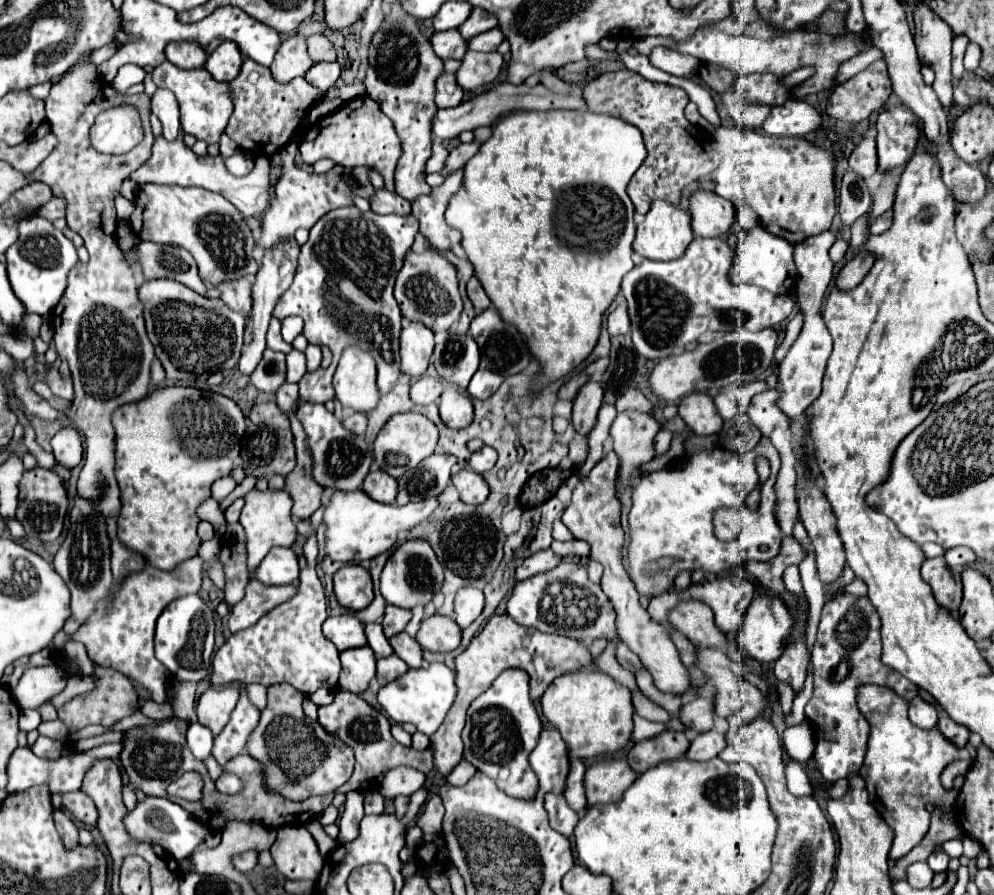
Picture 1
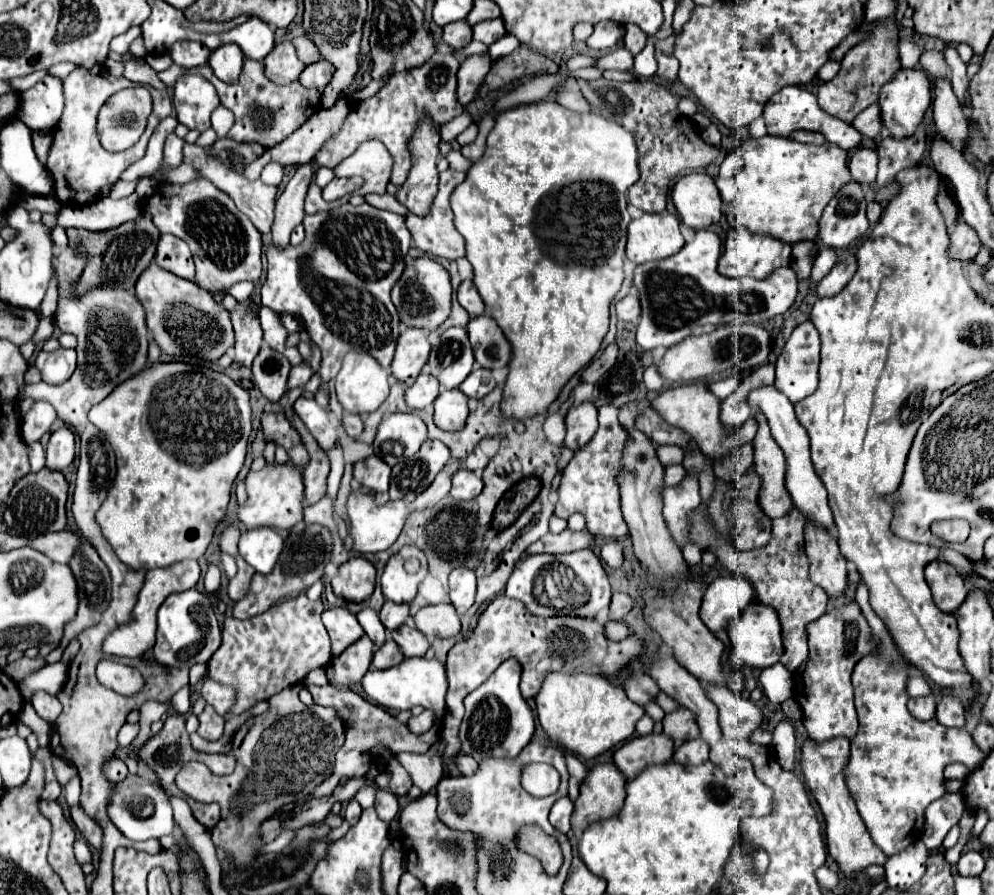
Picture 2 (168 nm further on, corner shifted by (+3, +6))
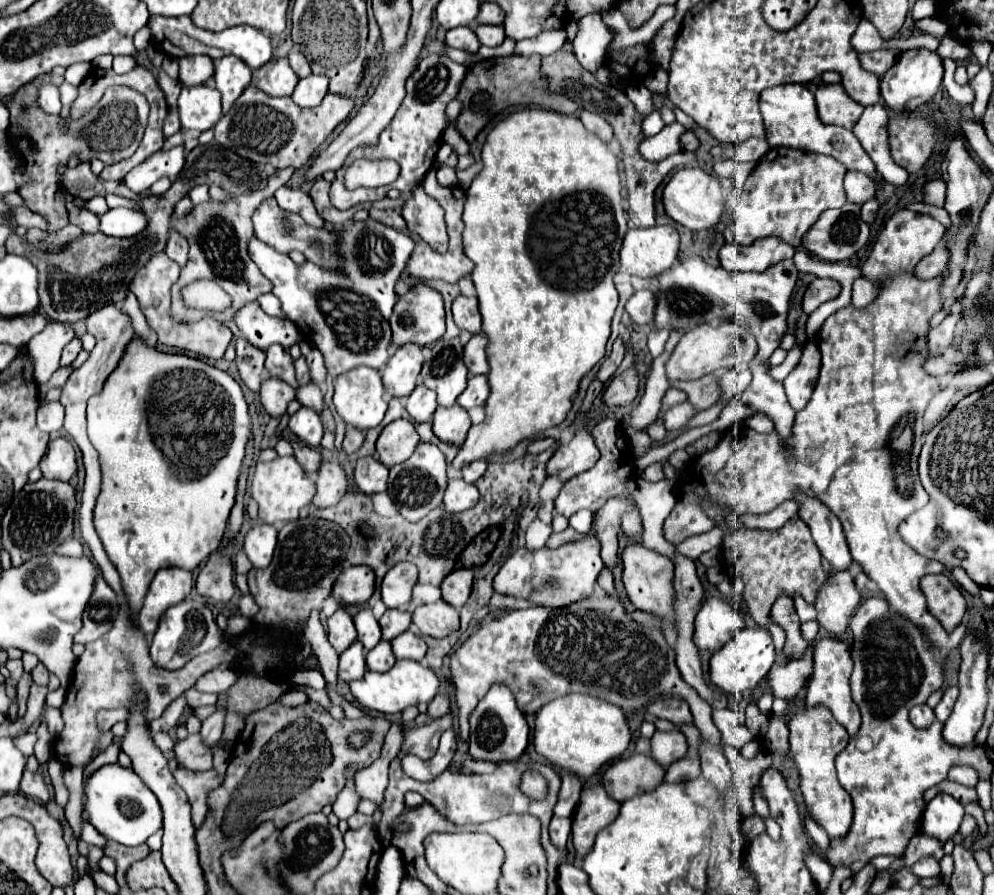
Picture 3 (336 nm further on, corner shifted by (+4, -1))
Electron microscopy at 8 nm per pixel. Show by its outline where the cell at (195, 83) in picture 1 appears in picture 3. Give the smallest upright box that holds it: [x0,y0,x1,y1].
[178,84,222,130]

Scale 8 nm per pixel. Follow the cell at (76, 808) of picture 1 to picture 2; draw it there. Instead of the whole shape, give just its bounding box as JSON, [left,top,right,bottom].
[71,805,103,851]

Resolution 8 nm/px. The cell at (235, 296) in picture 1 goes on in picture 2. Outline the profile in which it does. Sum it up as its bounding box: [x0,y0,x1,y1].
[231,305,263,367]

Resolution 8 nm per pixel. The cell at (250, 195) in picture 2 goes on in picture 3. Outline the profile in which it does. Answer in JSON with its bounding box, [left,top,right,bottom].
[254,198,338,268]

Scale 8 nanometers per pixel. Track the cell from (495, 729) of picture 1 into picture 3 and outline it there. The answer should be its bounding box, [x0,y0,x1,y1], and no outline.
[468,684,530,762]

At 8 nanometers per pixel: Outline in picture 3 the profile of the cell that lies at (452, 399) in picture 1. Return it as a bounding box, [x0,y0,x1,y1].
[432,404,470,446]

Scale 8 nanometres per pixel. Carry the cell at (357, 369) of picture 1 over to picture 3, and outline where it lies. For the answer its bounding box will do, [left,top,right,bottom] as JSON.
[334,366,388,432]

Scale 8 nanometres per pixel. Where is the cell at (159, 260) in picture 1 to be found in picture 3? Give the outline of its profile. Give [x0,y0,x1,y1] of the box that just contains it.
[166,234,188,268]

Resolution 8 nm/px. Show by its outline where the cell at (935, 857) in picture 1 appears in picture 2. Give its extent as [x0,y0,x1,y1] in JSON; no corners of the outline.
[921,793,965,851]

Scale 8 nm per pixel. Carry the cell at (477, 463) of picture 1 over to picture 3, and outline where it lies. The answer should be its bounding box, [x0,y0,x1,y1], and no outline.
[462,460,486,482]

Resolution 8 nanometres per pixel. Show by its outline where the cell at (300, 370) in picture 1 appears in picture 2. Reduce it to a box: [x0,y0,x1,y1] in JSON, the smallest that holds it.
[289,363,313,389]

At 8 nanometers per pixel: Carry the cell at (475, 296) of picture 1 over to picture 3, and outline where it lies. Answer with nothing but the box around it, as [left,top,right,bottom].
[452,296,482,334]

